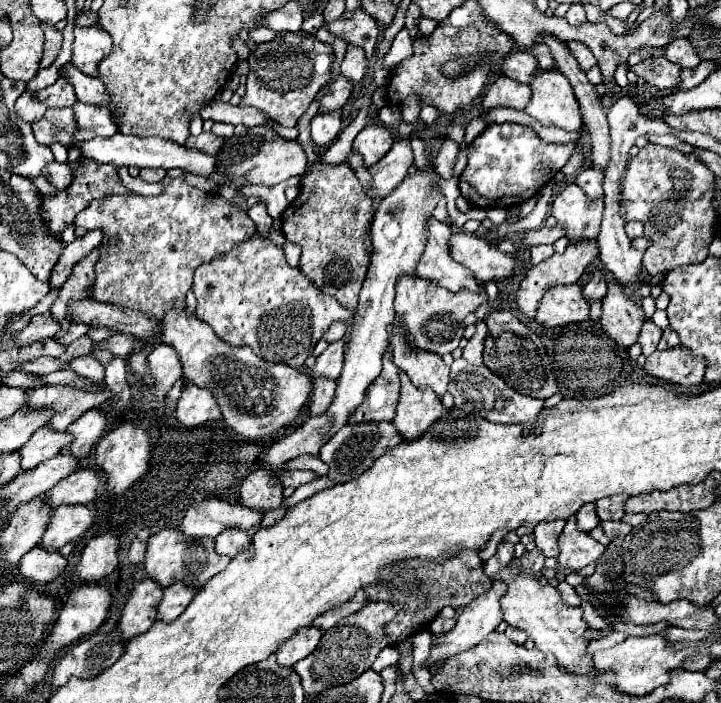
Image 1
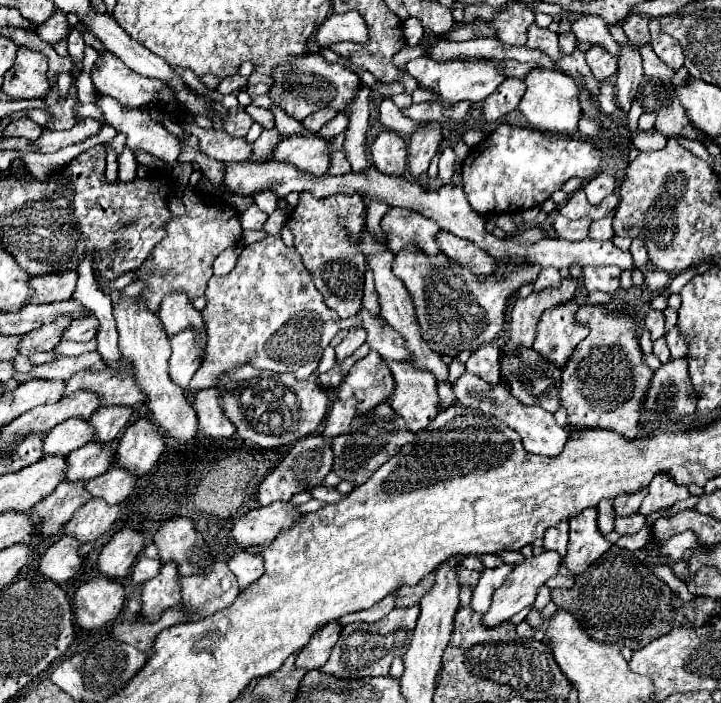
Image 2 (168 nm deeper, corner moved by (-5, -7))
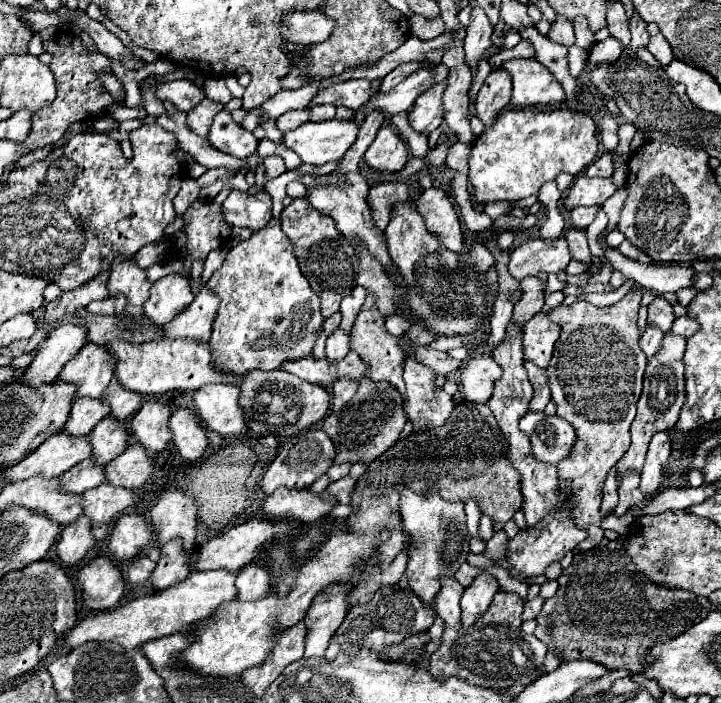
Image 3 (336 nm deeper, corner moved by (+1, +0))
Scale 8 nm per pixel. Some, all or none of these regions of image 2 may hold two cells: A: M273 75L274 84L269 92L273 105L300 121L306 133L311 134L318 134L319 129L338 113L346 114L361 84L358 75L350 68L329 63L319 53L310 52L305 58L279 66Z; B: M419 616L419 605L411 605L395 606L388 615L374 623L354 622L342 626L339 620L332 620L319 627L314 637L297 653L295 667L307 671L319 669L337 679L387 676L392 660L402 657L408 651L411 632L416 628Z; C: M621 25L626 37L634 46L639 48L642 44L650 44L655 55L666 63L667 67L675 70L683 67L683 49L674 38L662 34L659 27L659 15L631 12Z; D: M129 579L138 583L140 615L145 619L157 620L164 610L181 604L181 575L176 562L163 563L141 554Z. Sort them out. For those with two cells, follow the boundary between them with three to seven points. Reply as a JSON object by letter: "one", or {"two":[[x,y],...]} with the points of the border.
{"A":{"two":[[338,112],[335,109],[324,107],[311,112],[300,121]]},"B":{"two":[[343,626],[329,657],[318,668]]},"C":{"two":[[650,15],[648,18],[649,43]]},"D":{"two":[[163,563],[157,575],[139,587]]}}

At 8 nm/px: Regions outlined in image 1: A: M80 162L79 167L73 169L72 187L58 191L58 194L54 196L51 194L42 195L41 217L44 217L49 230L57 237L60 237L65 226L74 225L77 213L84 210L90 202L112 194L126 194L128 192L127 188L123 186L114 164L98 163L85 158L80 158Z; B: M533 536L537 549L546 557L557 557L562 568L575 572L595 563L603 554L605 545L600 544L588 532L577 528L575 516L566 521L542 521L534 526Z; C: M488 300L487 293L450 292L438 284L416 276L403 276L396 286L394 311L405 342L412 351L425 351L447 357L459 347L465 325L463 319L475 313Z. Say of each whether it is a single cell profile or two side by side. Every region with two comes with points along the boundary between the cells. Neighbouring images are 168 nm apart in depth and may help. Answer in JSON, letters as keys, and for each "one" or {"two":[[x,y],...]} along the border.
{"A":"one","B":{"two":[[566,521],[557,537],[559,552],[556,556]]},"C":"one"}

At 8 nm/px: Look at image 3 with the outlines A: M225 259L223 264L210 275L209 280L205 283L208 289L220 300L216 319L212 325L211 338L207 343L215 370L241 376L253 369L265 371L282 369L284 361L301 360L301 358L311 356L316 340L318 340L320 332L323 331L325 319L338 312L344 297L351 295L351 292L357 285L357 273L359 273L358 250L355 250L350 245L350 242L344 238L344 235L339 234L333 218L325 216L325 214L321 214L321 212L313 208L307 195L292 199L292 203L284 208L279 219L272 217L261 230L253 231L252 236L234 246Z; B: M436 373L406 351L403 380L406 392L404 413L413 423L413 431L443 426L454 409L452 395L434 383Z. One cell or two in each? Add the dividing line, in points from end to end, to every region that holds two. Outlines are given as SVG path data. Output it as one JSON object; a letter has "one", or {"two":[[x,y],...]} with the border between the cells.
{"A":{"two":[[279,219],[280,227],[291,244],[298,267],[320,302],[320,314],[324,319]]},"B":"one"}

